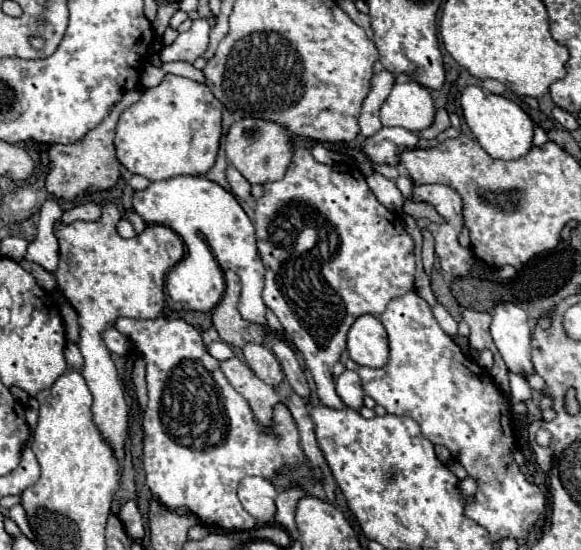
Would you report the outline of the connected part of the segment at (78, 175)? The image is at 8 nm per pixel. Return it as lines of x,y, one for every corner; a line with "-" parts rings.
131,90
125,92
123,98
111,108
111,112
105,116
105,120
95,126
91,132
87,132
81,140
75,144
53,144
49,150
51,158
51,172
47,176
47,190
59,200
73,200
81,192
95,192
111,188
119,180
119,160
115,156
115,126
121,116
121,112
139,100
139,92

